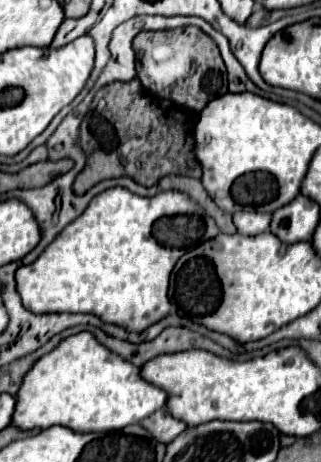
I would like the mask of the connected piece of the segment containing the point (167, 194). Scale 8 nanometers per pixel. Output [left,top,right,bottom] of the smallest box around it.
[16,187,220,331]

